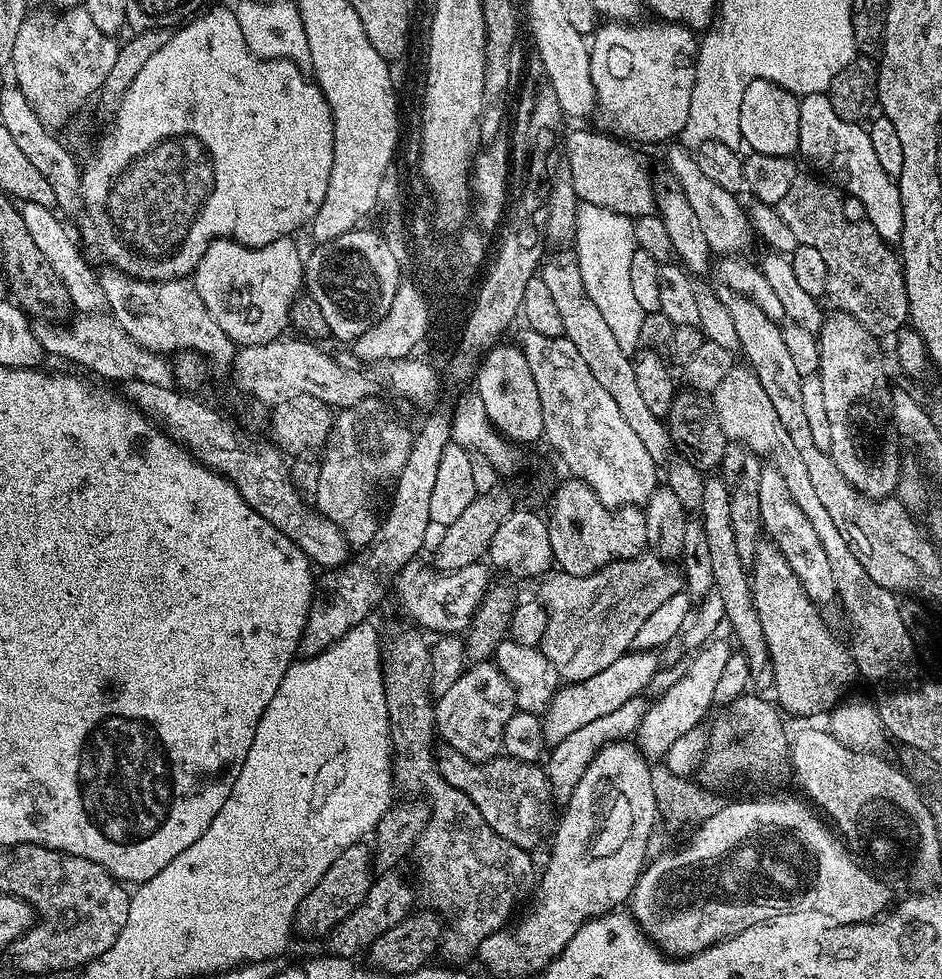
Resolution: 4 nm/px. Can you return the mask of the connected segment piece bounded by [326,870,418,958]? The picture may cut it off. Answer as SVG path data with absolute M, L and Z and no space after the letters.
M399 871L381 872L375 877L370 886L370 890L366 894L366 898L358 906L358 910L354 910L336 929L327 937L327 951L334 956L342 956L345 958L356 958L367 953L374 942L378 942L378 938L382 938L382 934L386 934L386 930L394 930L394 926L398 926L409 916L413 915L414 907L412 903L418 900L418 896L412 893L412 888L399 876Z

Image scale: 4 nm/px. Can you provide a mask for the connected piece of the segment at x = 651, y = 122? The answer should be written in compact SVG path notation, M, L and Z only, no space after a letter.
M656 22L653 28L630 27L634 26L605 23L597 27L596 41L591 41L590 78L599 111L604 111L612 123L611 131L628 142L645 140L652 144L655 140L679 137L688 121L696 81L697 33L667 22Z

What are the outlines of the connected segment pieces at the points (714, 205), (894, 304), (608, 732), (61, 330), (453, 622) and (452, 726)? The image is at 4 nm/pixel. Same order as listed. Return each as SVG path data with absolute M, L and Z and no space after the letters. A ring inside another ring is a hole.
M685 147L672 148L668 152L668 168L680 179L678 183L679 191L686 194L686 202L690 202L690 210L694 210L696 224L702 226L706 234L706 242L713 253L720 254L740 254L748 244L750 228L742 215L742 208L736 205L737 197L731 192L722 190L722 186L710 182L702 170L698 170L698 162L695 155L692 155ZM688 151L688 153L686 152Z
M844 221L829 223L824 232L820 232L820 244L816 246L816 240L812 240L812 246L822 254L825 261L825 297L830 300L833 309L850 314L877 338L901 331L909 319L903 265L895 251L889 249L891 247L887 241L877 234L871 224L850 224ZM824 236L828 236L828 240L824 240Z
M638 695L618 706L618 710L604 714L601 718L594 719L589 725L574 730L573 734L564 738L562 742L553 745L549 751L550 758L544 764L545 772L548 775L548 784L551 786L553 803L558 806L566 806L572 798L577 785L581 782L583 774L589 768L590 762L606 744L621 743L633 737L641 722L650 709L651 701L645 699L645 695Z
M91 314L91 315L77 315L77 320L72 320L69 322L69 324L60 324L64 322L48 322L52 324L40 324L44 322L36 322L32 324L32 333L36 335L38 338L38 342L40 343L41 349L45 353L49 352L52 356L61 356L64 360L73 360L76 364L81 364L84 368L89 368L92 372L97 372L100 376L105 376L108 380L120 380L119 382L127 382L129 380L140 380L143 382L143 384L153 384L154 386L162 386L163 388L169 387L173 383L173 376L172 376L172 364L169 363L167 359L161 353L158 352L151 352L148 348L143 348L141 344L138 342L134 342L132 339L130 339L129 336L127 336L124 331L121 330L119 324L116 323L115 320L112 319L111 315L108 314Z
M414 559L399 569L393 577L394 592L399 607L408 604L416 616L420 616L421 629L436 632L435 634L464 634L472 627L479 598L485 594L490 586L488 580L489 567L481 561L466 566L463 571L453 576L442 577L437 571L426 572L421 559Z
M478 662L461 674L458 682L454 682L454 686L450 686L450 690L446 690L446 694L442 694L435 701L434 707L439 739L454 746L455 750L458 750L458 754L462 754L472 761L483 762L501 755L503 731L512 714L517 711L516 691L512 689L508 679L503 676L494 663Z

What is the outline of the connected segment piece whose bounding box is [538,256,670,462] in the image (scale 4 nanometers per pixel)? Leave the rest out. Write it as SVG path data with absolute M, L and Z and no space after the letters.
M560 256L557 260L551 258L543 261L538 275L544 280L546 290L550 290L554 298L554 306L558 306L558 314L562 314L562 326L564 336L568 337L586 362L587 369L594 374L595 381L602 386L614 398L623 421L638 434L639 441L646 446L650 457L656 461L661 459L660 452L669 451L670 441L668 439L668 425L663 419L650 414L642 394L638 390L638 382L634 382L634 360L629 353L623 352L614 342L614 334L610 334L610 326L606 326L606 320L594 306L594 302L586 294L586 286L582 282L580 267L573 259Z

